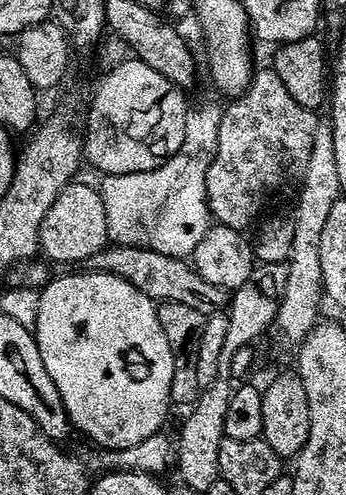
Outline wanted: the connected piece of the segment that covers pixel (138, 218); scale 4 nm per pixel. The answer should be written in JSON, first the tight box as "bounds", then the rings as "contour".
{"bounds":[98,101,224,258],"contour":[[[207,101],[196,109],[194,106],[185,119],[185,139],[181,147],[153,171],[112,173],[102,178],[103,185],[100,184],[98,190],[104,201],[107,236],[114,244],[141,245],[170,257],[190,258],[197,243],[201,243],[205,231],[213,224],[211,208],[207,202],[207,176],[217,151],[217,131],[223,111],[224,106],[215,101]]]}

